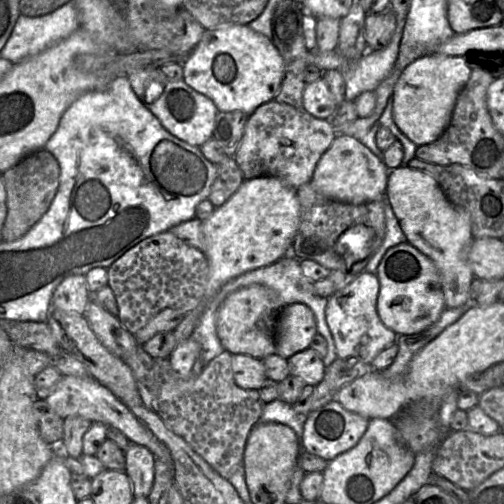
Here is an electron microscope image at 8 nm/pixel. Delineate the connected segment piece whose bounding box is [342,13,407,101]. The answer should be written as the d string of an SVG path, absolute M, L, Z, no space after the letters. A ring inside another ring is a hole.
M396 14L396 27L389 44L378 51L366 52L358 61L350 61L345 75L345 100L354 99L365 91L374 91L381 81L393 70L398 58L400 42L407 14Z

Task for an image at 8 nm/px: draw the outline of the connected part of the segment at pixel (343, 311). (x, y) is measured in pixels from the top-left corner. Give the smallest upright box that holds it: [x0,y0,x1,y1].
[325,272,399,365]

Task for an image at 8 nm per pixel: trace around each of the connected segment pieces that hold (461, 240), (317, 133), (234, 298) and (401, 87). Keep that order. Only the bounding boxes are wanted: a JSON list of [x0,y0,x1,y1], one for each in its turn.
[[385,166,474,308],[233,100,337,189],[216,284,282,360],[393,55,475,146]]

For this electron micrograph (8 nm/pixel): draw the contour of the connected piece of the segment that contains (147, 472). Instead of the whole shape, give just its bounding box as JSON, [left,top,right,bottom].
[125,442,154,498]

